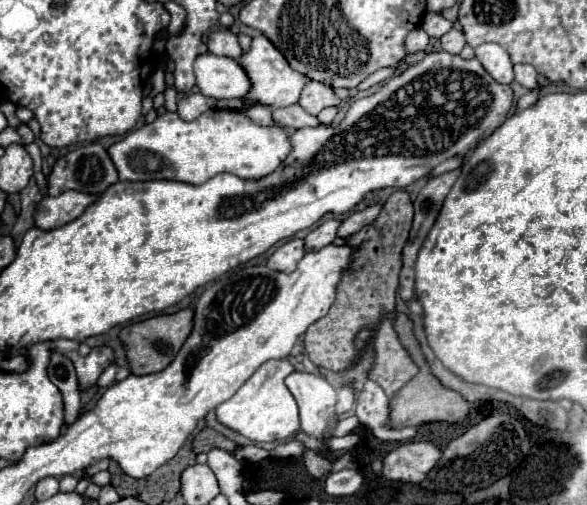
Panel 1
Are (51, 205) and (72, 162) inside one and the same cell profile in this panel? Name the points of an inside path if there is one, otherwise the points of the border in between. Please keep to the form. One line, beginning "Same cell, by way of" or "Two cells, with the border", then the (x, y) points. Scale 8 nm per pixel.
Two cells, with the border (47, 195), (59, 196), (60, 194), (62, 194), (62, 192), (65, 192), (66, 190), (79, 190), (80, 192), (85, 192), (88, 194), (100, 195)

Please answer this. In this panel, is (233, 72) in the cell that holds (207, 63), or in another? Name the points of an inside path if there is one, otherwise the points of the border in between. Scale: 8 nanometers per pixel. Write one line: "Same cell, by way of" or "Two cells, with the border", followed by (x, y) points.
Same cell, by way of (232, 71)

